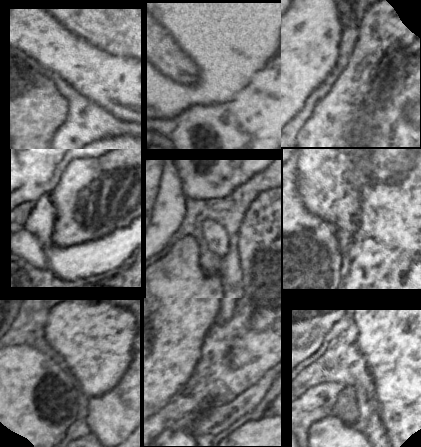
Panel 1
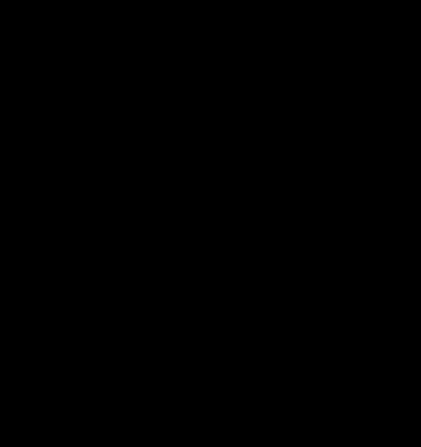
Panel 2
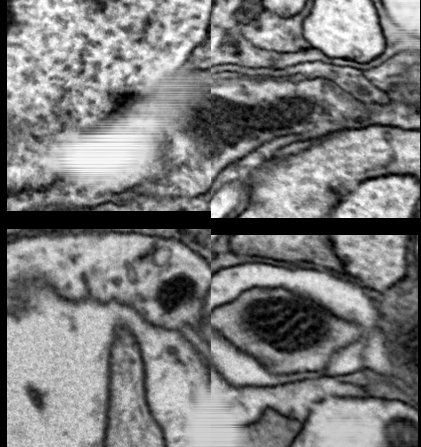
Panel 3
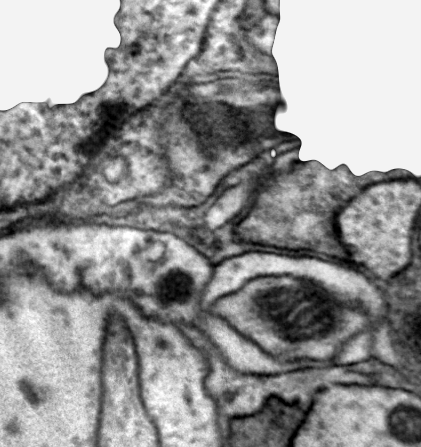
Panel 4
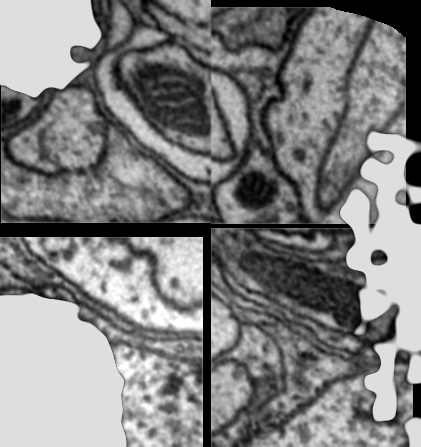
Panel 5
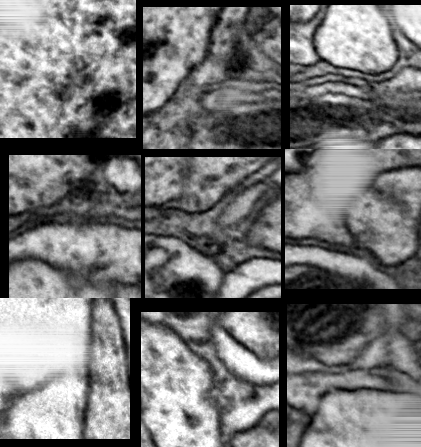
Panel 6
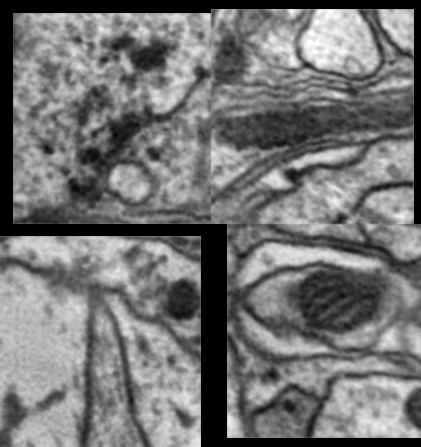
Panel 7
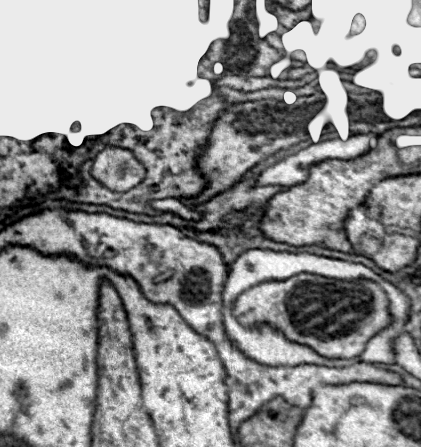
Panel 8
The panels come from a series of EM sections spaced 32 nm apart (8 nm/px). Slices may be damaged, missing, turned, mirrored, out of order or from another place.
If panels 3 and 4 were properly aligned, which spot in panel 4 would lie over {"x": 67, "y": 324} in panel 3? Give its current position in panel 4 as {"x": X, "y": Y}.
{"x": 61, "y": 319}

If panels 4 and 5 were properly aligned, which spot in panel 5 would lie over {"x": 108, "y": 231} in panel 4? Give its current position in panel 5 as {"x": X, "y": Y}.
{"x": 84, "y": 282}

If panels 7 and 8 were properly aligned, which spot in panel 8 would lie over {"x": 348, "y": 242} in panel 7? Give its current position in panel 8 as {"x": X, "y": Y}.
{"x": 332, "y": 251}

